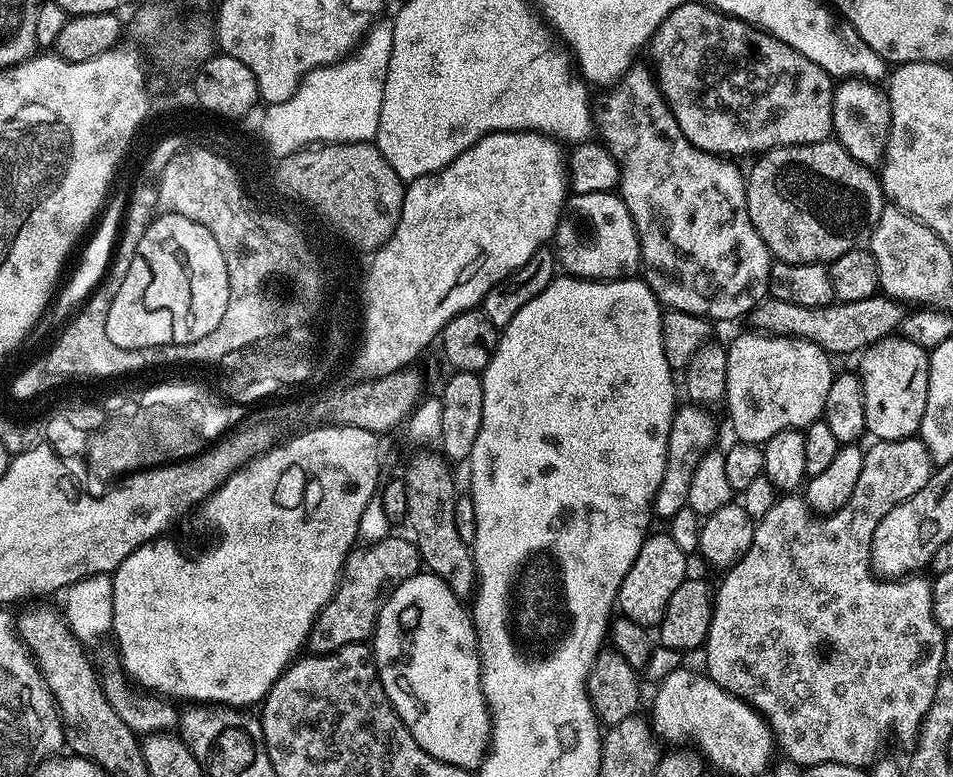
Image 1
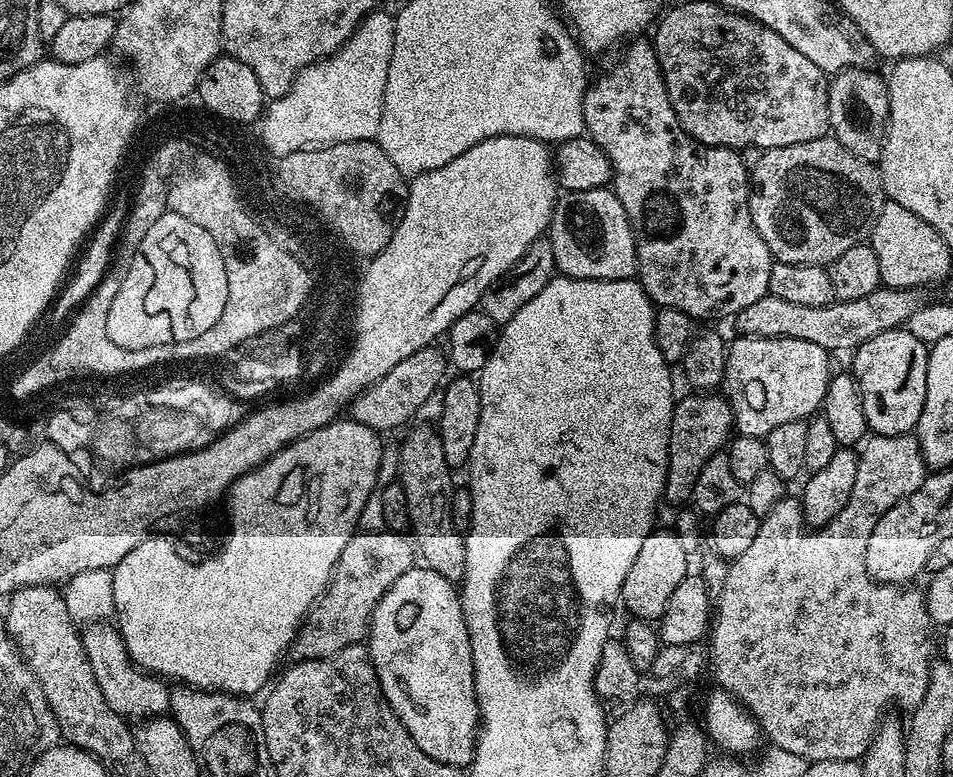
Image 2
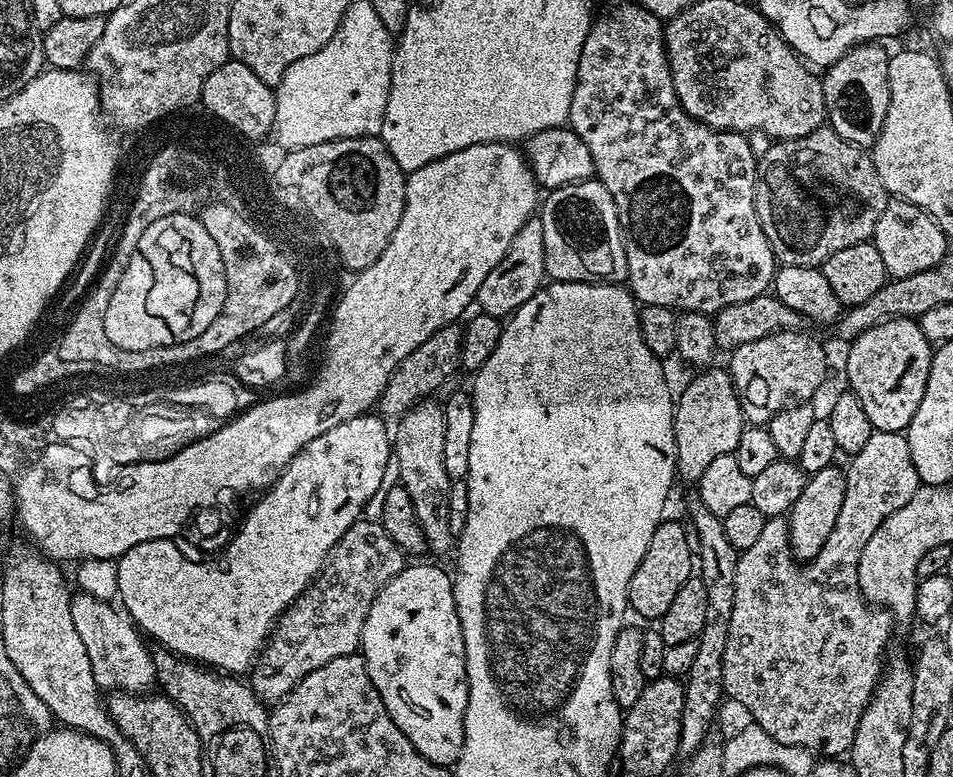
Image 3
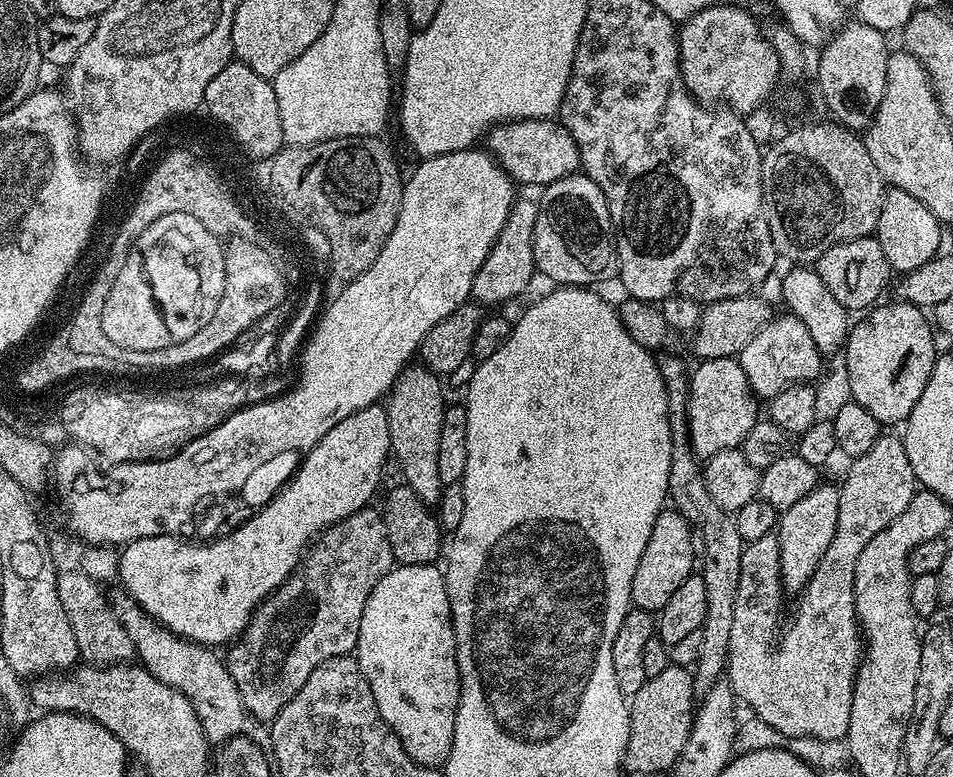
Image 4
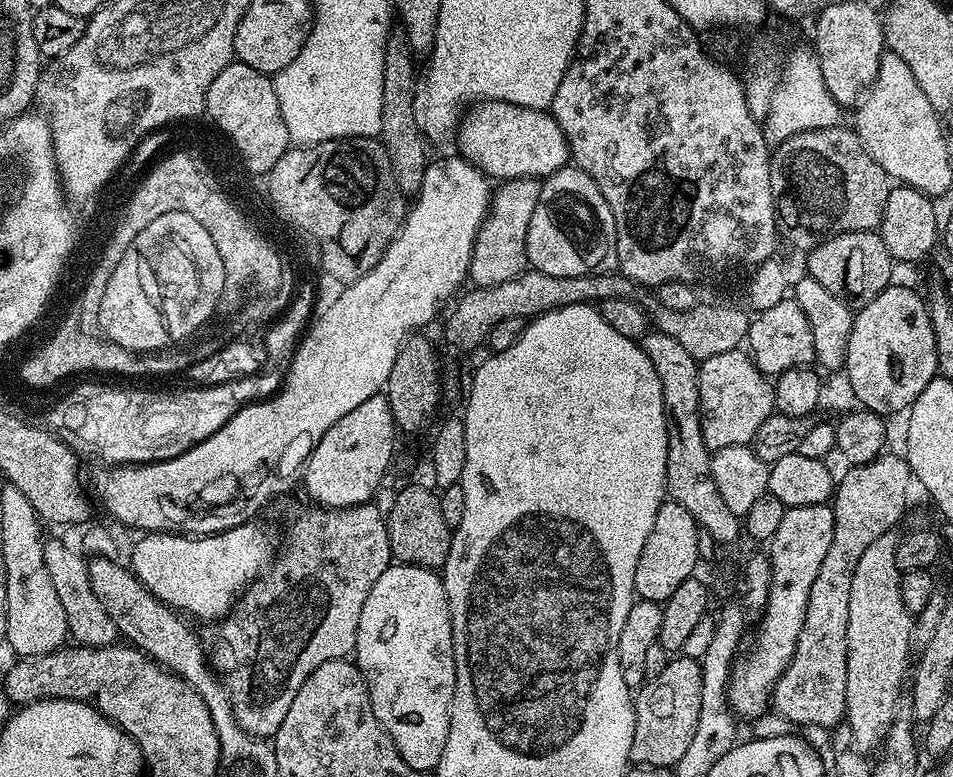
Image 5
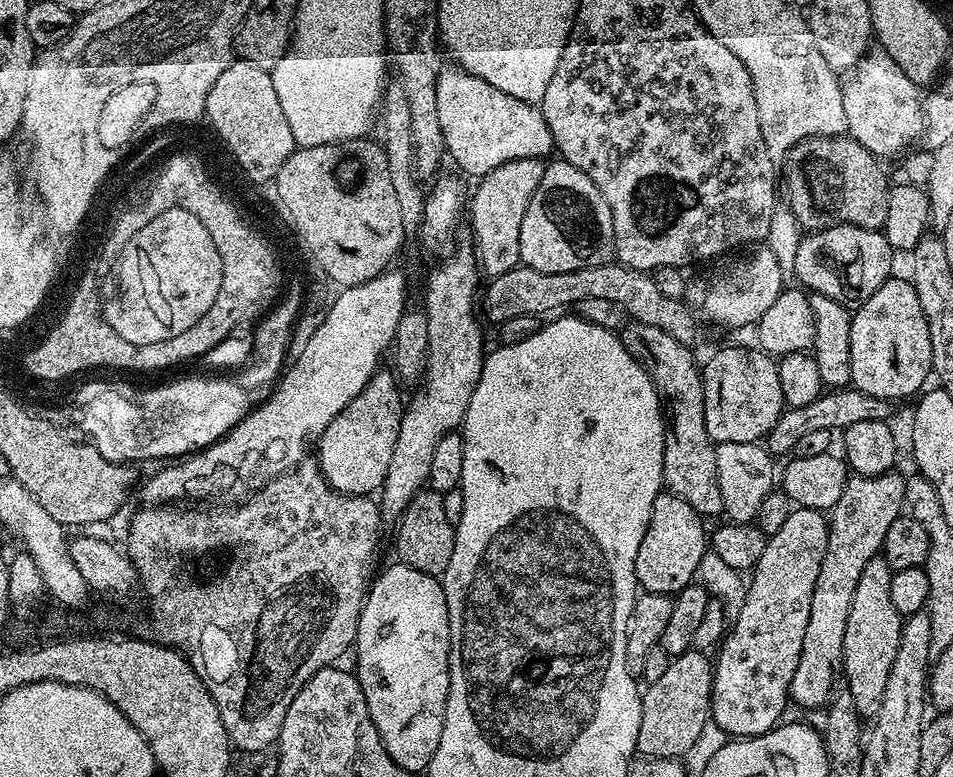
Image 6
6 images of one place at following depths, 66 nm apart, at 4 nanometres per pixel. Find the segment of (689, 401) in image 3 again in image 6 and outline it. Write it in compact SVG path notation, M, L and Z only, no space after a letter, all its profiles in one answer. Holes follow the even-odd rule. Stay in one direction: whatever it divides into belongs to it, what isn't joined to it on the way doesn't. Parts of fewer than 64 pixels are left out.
M759 347L720 348L708 361L703 361L704 413L706 414L706 434L712 443L757 443L767 437L768 432L778 422L786 410L782 398L782 382L778 382L778 363Z

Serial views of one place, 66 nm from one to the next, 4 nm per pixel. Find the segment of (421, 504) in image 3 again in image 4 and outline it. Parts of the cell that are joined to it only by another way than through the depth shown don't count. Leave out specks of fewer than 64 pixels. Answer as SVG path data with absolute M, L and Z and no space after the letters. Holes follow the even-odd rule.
M419 362L409 363L400 372L400 377L397 378L392 384L392 391L388 393L386 397L386 407L388 409L388 425L390 426L390 442L392 443L391 455L394 460L400 463L400 472L404 475L403 483L410 489L414 490L414 494L418 494L418 498L422 498L425 504L432 506L435 505L436 501L440 498L441 482L438 478L438 437L442 434L442 418L444 417L444 409L446 407L446 399L444 400L444 388L442 385L441 377L437 376L436 373L431 372L430 369L424 367Z

